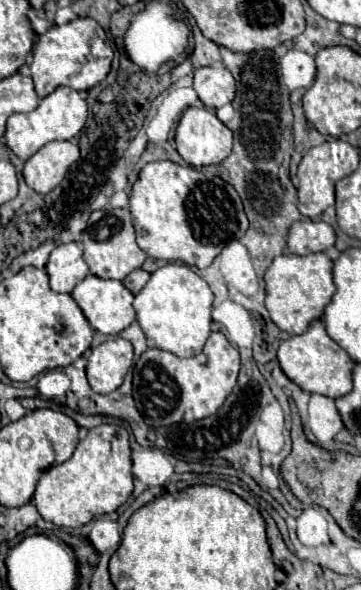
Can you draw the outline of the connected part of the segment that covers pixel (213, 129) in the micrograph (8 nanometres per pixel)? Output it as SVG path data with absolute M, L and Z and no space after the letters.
M188 107L182 117L180 123L176 127L176 149L180 153L180 157L192 165L192 167L202 167L202 165L218 165L222 163L230 151L232 151L232 131L216 117L216 113L208 111L208 109L196 109L196 107Z

